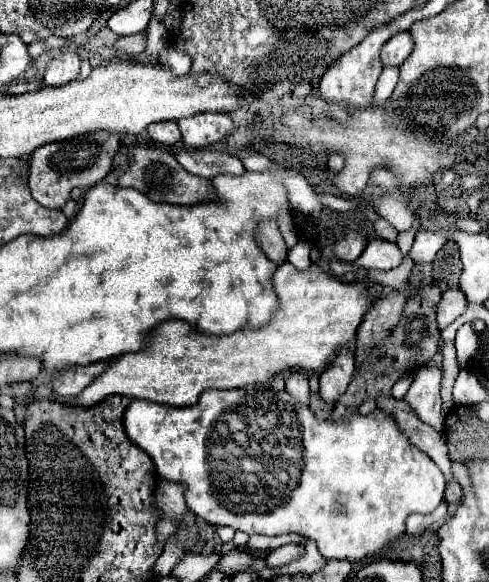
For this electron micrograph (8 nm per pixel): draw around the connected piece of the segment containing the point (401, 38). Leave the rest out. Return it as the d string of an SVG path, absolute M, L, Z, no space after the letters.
M400 32L392 36L382 48L382 62L384 66L402 66L402 62L412 54L414 42L410 32Z

